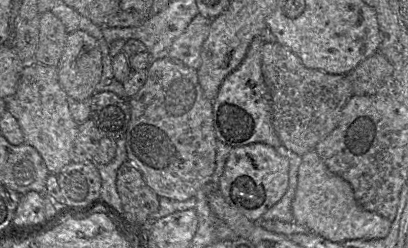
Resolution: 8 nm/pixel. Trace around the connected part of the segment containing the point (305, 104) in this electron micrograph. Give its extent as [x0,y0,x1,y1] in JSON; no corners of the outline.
[261,42,353,156]

